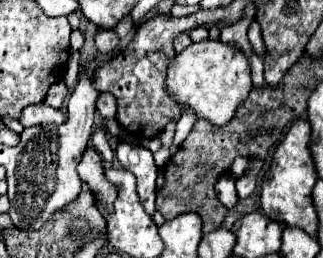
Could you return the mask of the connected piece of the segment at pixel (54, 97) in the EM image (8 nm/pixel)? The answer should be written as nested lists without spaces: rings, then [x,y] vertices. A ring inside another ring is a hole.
[[[63,81],[56,82],[53,84],[46,95],[44,100],[45,103],[53,108],[61,108],[64,99],[68,95],[68,89]]]

